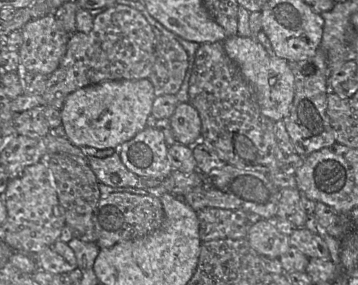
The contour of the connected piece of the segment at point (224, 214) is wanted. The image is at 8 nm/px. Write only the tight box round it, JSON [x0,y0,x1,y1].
[197,208,261,242]

